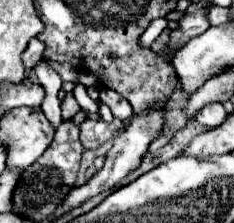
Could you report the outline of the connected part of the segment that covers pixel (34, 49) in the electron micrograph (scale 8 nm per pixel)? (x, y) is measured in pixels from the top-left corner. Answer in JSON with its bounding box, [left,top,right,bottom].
[21,38,45,70]

